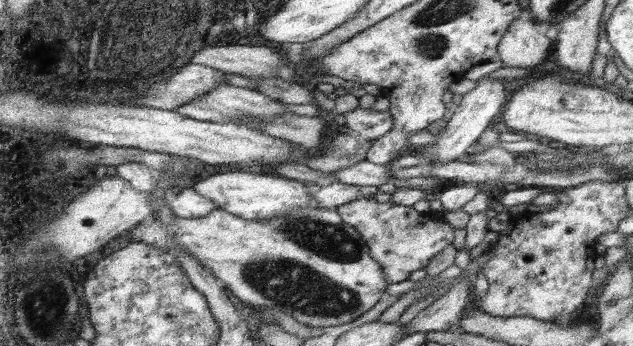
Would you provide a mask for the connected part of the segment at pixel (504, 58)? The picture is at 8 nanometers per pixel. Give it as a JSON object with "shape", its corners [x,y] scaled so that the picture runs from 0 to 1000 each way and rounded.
{"shape":[[[833,46],[810,61],[788,124],[793,188],[836,205],[855,182],[870,118],[861,101],[852,101],[848,75],[845,61],[833,61]]]}

